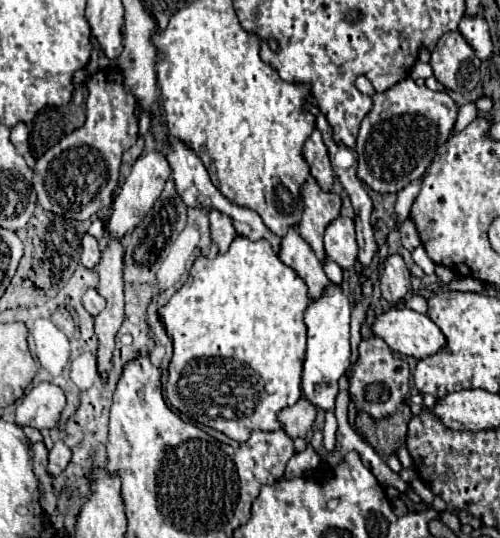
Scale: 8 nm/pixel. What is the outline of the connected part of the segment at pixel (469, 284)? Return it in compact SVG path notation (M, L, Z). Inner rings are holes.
M466 277L462 281L454 279L454 281L446 283L446 287L452 289L452 291L476 291L476 293L480 293L484 289L484 285L478 279L474 279L474 277Z

